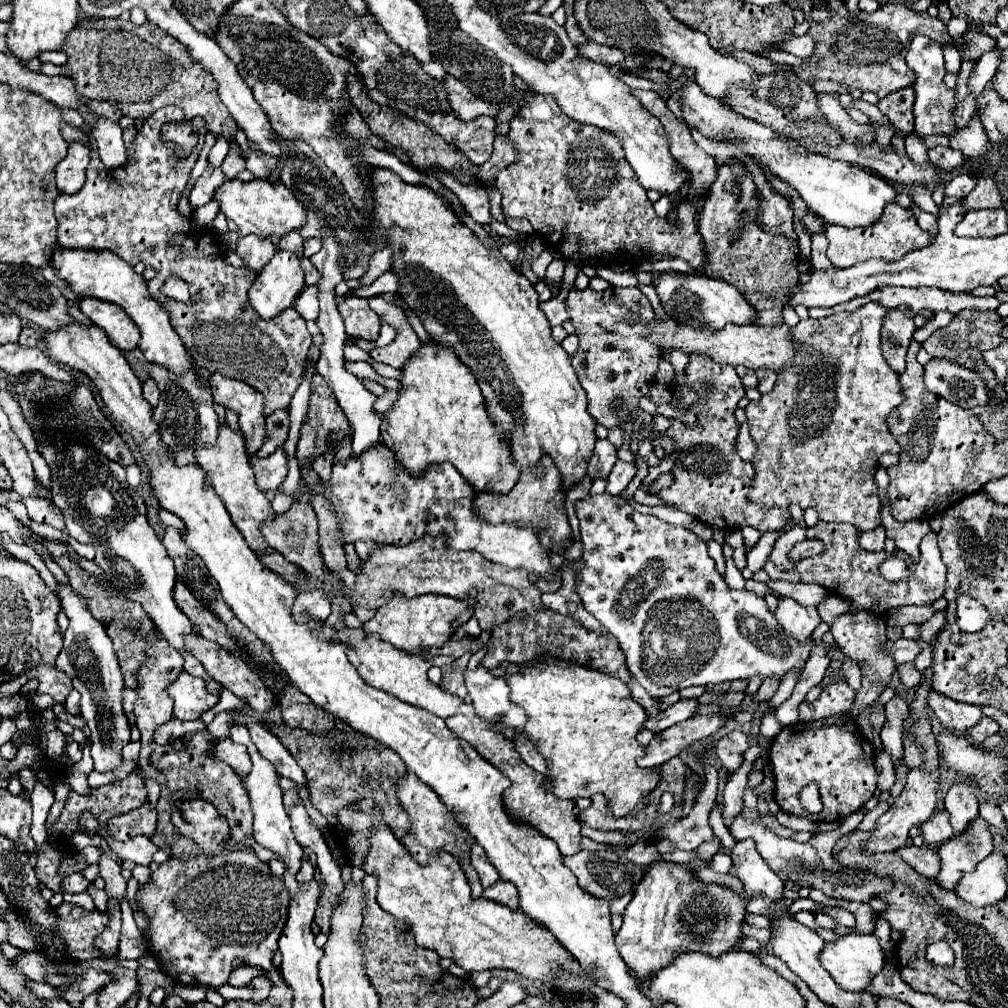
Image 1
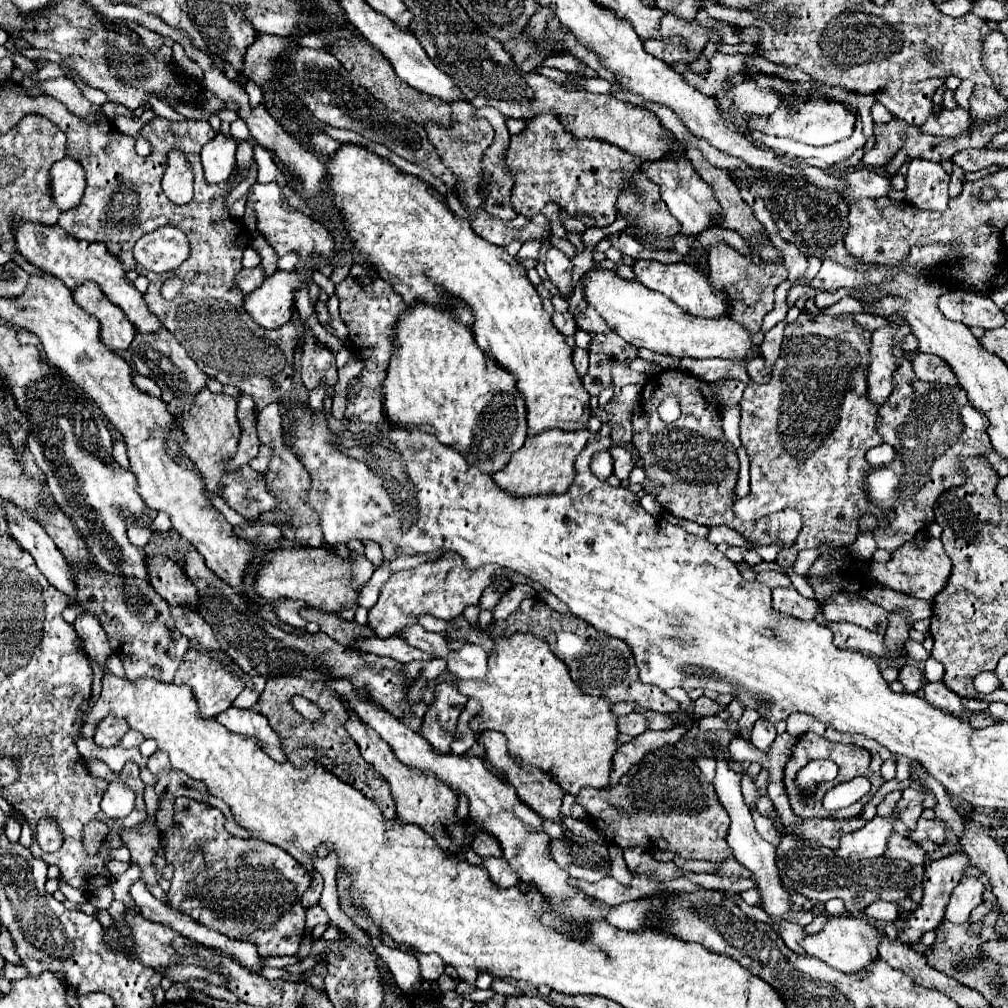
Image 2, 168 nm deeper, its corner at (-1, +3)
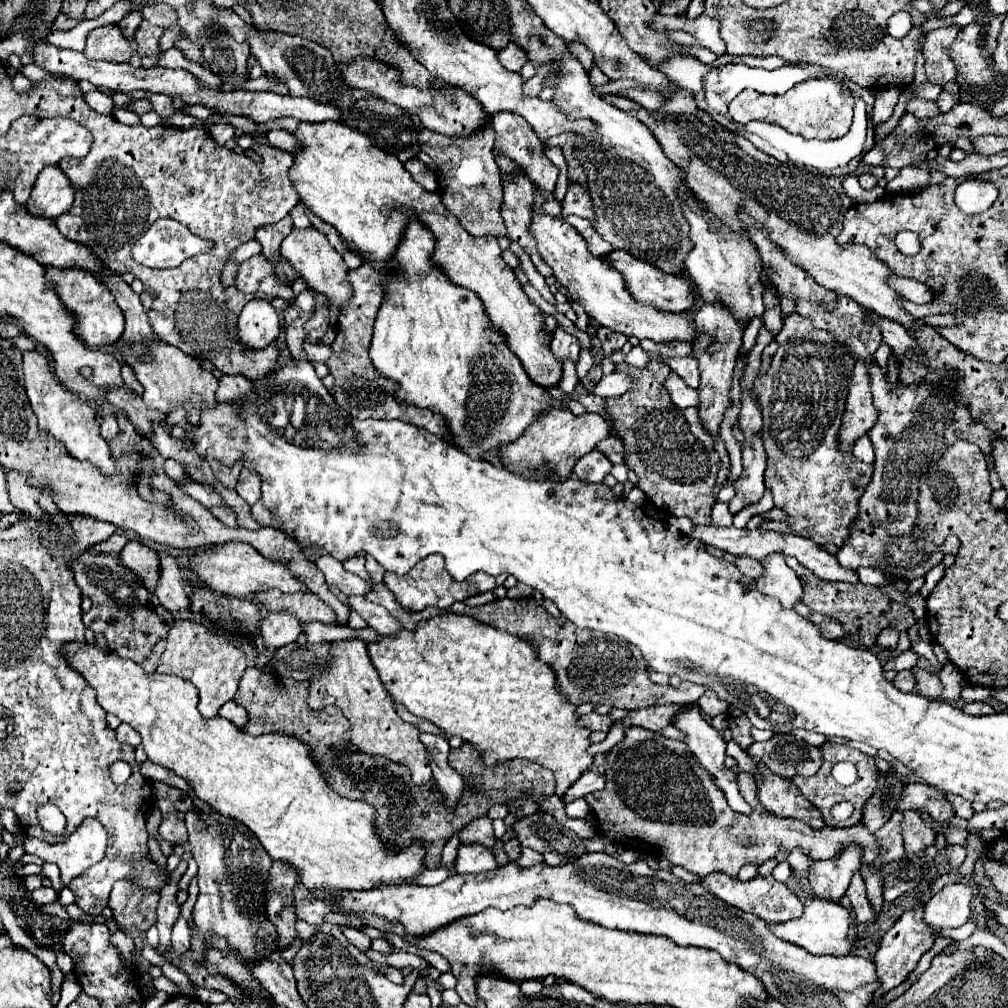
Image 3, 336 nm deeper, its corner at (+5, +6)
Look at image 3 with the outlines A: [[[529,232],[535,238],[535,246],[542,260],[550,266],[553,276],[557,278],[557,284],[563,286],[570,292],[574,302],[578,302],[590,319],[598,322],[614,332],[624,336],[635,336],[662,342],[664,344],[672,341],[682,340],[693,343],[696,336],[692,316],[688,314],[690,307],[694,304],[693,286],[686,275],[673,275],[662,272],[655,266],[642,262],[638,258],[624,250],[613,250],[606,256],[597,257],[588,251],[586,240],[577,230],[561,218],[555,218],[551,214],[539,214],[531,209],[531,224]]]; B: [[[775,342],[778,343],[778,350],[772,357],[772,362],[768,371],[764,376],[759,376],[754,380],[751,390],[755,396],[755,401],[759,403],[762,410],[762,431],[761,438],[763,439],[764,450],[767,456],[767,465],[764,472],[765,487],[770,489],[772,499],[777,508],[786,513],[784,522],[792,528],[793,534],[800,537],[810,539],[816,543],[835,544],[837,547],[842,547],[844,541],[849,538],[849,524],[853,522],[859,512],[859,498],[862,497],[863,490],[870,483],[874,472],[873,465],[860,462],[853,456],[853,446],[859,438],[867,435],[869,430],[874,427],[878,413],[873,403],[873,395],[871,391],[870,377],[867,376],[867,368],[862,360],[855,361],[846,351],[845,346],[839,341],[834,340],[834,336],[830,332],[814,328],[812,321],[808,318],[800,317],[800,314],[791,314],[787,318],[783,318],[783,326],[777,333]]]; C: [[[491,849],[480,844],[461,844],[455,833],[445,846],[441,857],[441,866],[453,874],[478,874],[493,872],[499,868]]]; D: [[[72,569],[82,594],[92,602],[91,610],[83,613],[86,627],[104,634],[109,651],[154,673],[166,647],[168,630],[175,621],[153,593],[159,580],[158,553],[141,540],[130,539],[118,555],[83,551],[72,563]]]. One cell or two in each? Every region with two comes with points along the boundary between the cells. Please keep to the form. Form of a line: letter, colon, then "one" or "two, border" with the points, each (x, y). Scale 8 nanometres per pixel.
A: two, border (600, 258), (618, 271), (624, 282), (624, 287), (635, 301), (664, 311), (687, 312)
B: two, border (855, 361), (848, 382), (841, 426), (837, 433), (839, 446), (843, 450), (851, 452)
C: two, border (460, 842), (457, 846), (454, 861), (457, 873)
D: two, border (117, 555), (119, 562), (129, 569), (148, 590), (152, 591)

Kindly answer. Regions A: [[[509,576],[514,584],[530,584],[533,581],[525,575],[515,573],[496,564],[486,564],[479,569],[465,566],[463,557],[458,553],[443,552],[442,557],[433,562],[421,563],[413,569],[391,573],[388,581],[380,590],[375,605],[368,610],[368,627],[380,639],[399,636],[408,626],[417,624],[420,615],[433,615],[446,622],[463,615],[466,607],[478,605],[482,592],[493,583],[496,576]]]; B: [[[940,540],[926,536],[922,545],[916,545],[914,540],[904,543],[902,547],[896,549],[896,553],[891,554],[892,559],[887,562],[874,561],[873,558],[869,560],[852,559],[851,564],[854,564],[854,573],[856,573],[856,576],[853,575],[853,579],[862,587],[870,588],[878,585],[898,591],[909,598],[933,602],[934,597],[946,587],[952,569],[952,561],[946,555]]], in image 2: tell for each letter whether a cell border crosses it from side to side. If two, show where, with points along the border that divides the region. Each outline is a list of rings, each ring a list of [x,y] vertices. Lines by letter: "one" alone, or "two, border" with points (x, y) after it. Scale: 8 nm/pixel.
A: one
B: one

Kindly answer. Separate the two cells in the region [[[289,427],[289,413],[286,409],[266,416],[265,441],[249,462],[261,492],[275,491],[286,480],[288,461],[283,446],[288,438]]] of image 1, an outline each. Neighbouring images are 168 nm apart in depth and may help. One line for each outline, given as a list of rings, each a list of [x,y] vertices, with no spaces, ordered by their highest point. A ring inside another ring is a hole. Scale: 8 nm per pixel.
[[[286,409],[278,410],[272,415],[266,416],[265,441],[256,455],[259,458],[267,458],[275,450],[282,448],[288,438],[289,427],[289,413]]]
[[[284,447],[275,450],[267,458],[252,455],[249,465],[261,492],[275,491],[286,480],[288,461]]]

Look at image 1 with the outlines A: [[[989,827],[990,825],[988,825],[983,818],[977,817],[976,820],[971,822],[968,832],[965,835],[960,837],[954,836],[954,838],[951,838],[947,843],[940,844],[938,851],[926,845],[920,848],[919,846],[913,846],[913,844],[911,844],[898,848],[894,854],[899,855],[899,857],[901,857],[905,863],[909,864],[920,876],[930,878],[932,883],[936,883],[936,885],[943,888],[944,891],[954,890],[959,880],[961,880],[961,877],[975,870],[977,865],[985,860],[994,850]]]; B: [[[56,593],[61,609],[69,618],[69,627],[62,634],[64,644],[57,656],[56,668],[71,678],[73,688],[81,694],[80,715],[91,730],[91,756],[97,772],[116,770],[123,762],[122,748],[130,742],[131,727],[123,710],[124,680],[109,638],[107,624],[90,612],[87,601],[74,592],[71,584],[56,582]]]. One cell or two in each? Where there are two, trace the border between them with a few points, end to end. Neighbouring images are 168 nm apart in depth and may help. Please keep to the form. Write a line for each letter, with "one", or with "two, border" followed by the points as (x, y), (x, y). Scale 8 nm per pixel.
A: two, border (938, 851), (939, 869), (931, 879)
B: one

